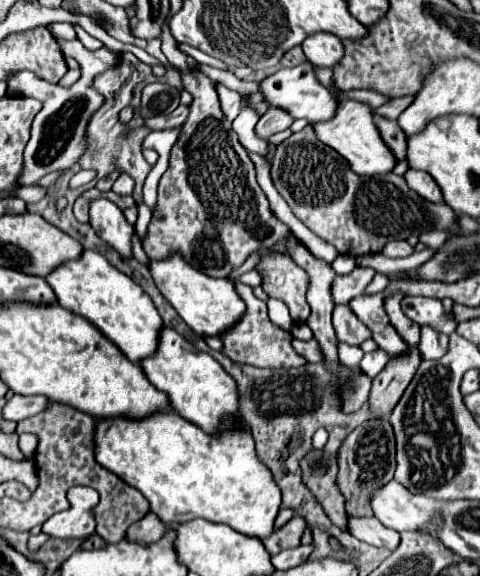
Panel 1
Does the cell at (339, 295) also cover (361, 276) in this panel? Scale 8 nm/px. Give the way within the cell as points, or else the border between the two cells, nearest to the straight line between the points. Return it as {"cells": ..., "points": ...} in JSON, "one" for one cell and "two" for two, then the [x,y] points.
{"cells":"one","points":[[355,291]]}

